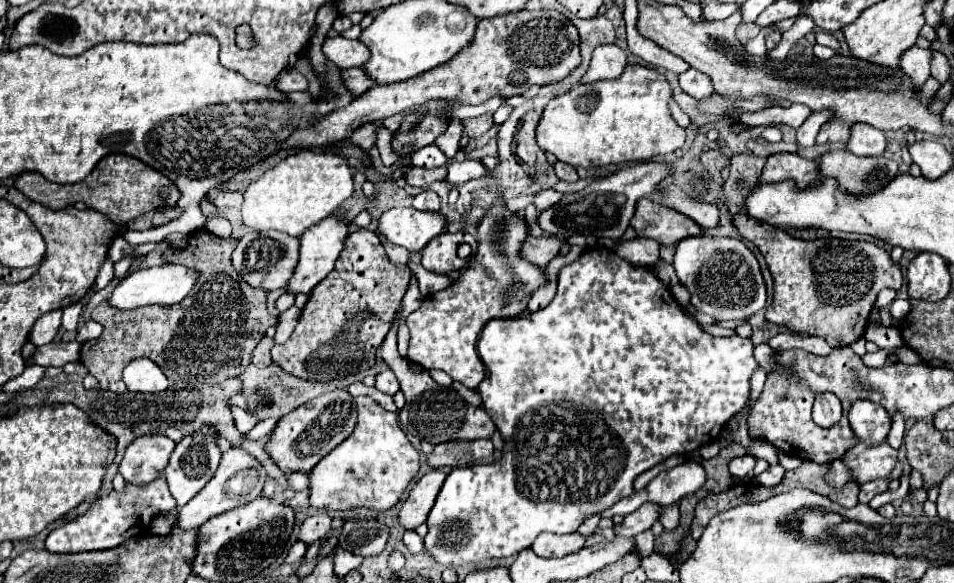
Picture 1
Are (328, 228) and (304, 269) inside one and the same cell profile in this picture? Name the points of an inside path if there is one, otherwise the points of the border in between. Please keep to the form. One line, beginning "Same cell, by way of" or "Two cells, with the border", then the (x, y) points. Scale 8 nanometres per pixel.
Same cell, by way of (315, 247)

